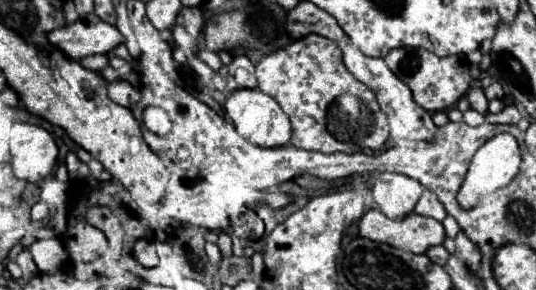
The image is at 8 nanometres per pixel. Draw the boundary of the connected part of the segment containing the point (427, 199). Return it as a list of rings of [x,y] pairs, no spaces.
[[[422,190],[422,196],[418,198],[416,206],[414,206],[414,212],[416,214],[426,214],[426,216],[432,216],[432,218],[438,218],[438,220],[444,220],[446,216],[446,210],[442,206],[442,202],[438,202],[436,194],[432,190]]]

